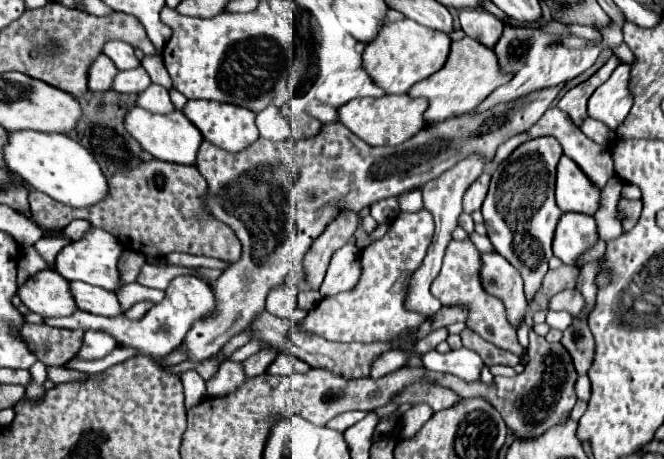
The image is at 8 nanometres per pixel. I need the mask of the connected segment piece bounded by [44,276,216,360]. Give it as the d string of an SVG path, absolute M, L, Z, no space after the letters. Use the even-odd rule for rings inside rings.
M176 276L174 280L170 280L168 288L166 288L166 300L162 300L160 304L154 304L140 320L130 320L126 316L96 316L90 312L82 312L76 310L72 316L68 318L46 318L44 324L48 326L58 326L58 328L68 328L68 330L106 330L108 334L112 334L120 344L130 344L134 348L138 348L144 356L148 358L156 358L156 360L164 360L170 352L174 352L182 340L184 334L192 328L194 320L208 316L214 310L214 294L212 288L208 284L204 284L202 280L194 278L194 276Z

